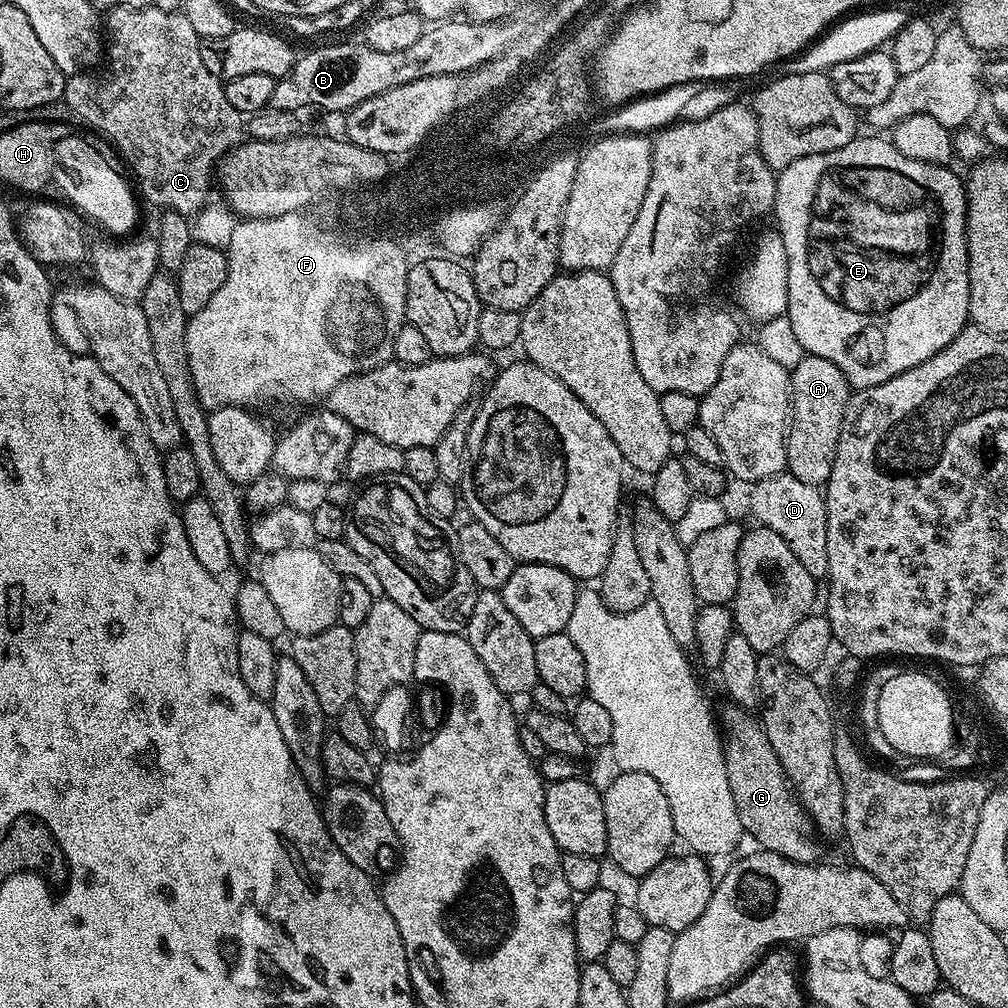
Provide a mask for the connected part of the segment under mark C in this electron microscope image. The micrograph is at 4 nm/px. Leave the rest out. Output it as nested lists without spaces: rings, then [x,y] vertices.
[[[113,8],[106,16],[106,63],[91,74],[67,77],[62,97],[78,119],[101,132],[128,159],[143,199],[145,196],[150,203],[157,204],[158,209],[187,218],[195,216],[209,203],[208,191],[214,188],[214,173],[221,158],[246,136],[245,117],[230,106],[220,79],[206,70],[201,43],[183,11]]]

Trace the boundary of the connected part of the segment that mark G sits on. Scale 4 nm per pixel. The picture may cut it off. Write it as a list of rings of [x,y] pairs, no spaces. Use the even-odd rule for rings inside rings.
[[[728,706],[724,712],[724,724],[722,720],[722,743],[724,745],[724,761],[726,762],[726,778],[730,778],[730,794],[734,794],[734,806],[738,810],[738,818],[742,822],[745,833],[750,837],[753,836],[757,840],[759,847],[765,852],[773,852],[782,858],[790,858],[799,864],[814,864],[821,859],[820,856],[824,852],[821,837],[814,831],[814,825],[808,813],[804,811],[800,801],[796,799],[796,794],[792,790],[792,785],[788,782],[788,776],[784,773],[782,762],[778,758],[778,754],[774,754],[774,746],[770,746],[770,738],[766,738],[764,733],[764,726],[760,723],[759,719],[751,711],[737,708],[735,706]]]

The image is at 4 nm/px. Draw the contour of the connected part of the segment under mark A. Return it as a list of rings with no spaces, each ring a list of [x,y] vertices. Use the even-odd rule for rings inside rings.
[[[804,355],[802,362],[790,370],[792,382],[792,410],[788,429],[787,471],[798,482],[827,485],[830,470],[834,470],[834,454],[838,446],[844,415],[850,407],[850,385],[846,374],[826,362],[826,358]]]

